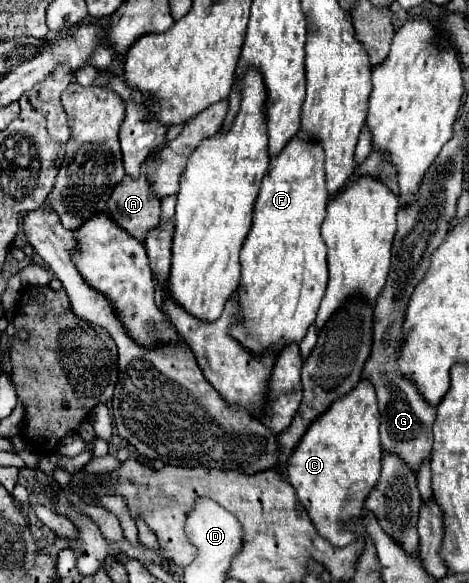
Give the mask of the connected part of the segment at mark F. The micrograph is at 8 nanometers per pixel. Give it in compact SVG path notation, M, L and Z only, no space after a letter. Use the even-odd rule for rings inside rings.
M300 133L294 135L290 139L290 143L286 143L286 149L282 149L278 155L272 155L270 157L270 167L262 179L262 187L260 187L260 195L256 199L256 205L254 205L254 221L252 221L252 229L244 241L244 247L242 247L242 253L240 253L240 265L242 265L242 279L240 279L240 305L242 305L242 315L244 315L244 321L242 325L234 325L232 329L232 337L236 337L246 349L258 353L258 351L264 351L266 347L272 347L272 345L288 345L288 343L294 343L294 341L302 341L308 327L314 323L316 319L316 313L318 313L318 307L320 307L320 299L326 291L326 283L328 283L328 269L326 269L326 245L324 245L324 239L320 235L320 225L324 221L324 215L326 215L326 201L328 201L328 191L326 191L326 181L324 181L324 149L322 149L322 143L318 139L308 139L308 137L302 137Z

